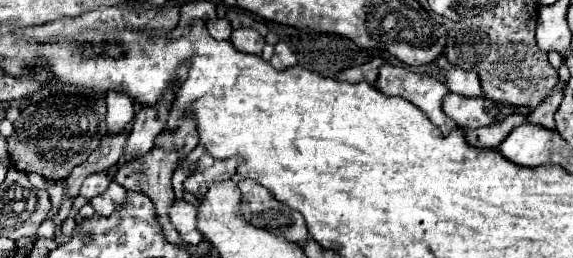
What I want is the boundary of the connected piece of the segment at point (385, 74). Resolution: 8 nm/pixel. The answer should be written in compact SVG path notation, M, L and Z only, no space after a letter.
M383 64L379 70L379 90L391 96L403 96L421 108L427 118L439 126L441 134L447 136L451 130L459 128L445 112L443 98L451 92L443 82L429 74L417 74L401 66Z

